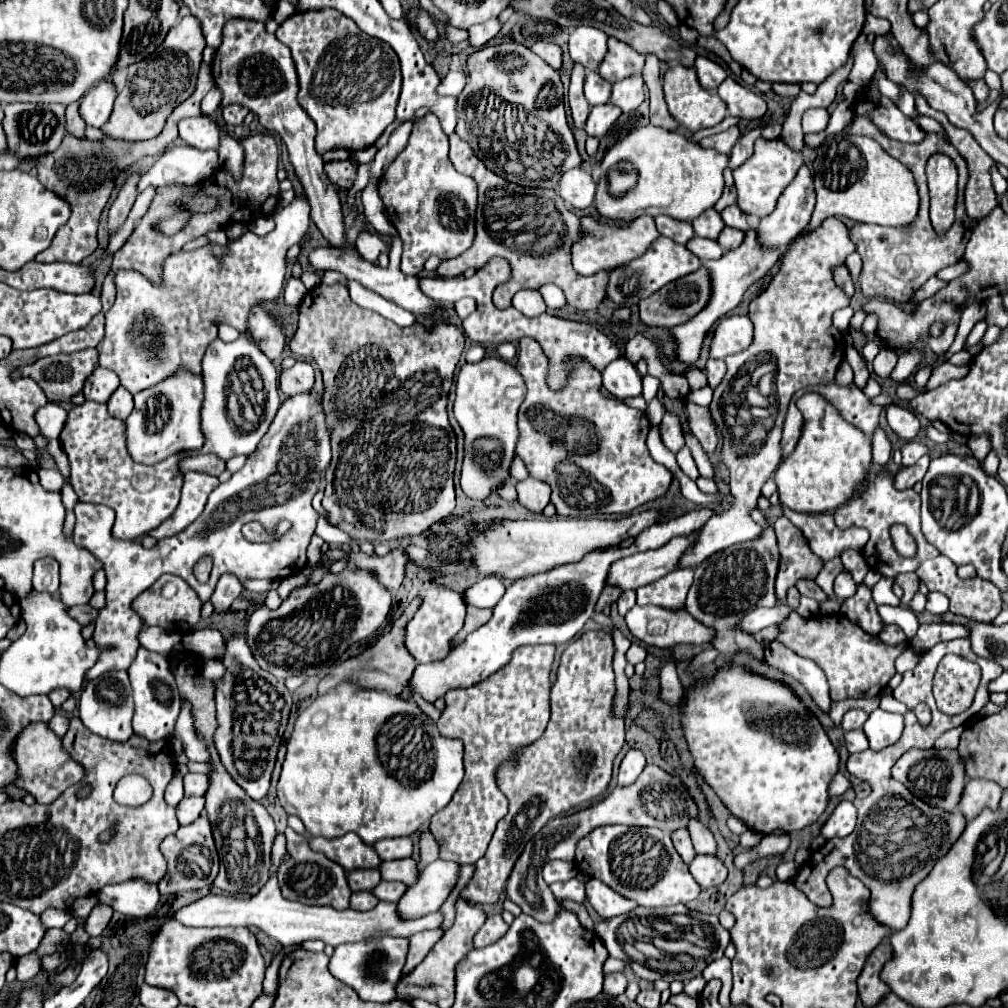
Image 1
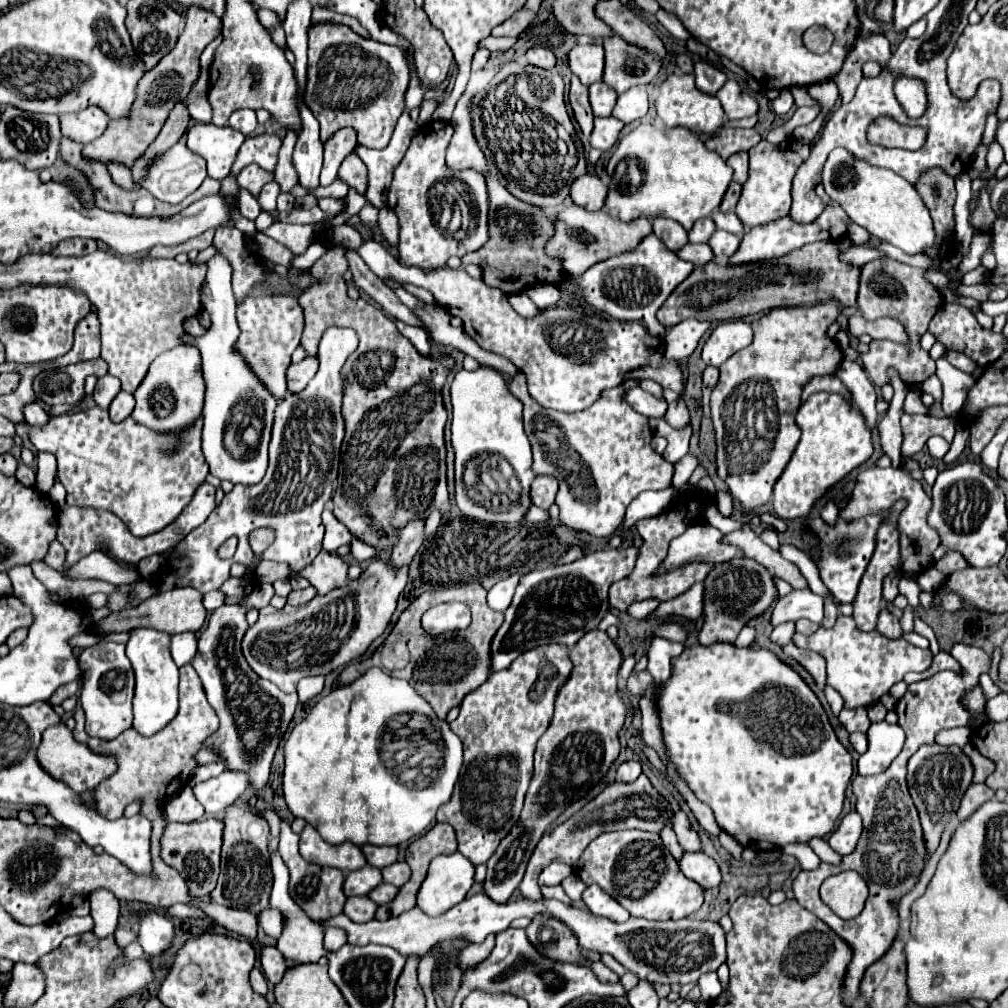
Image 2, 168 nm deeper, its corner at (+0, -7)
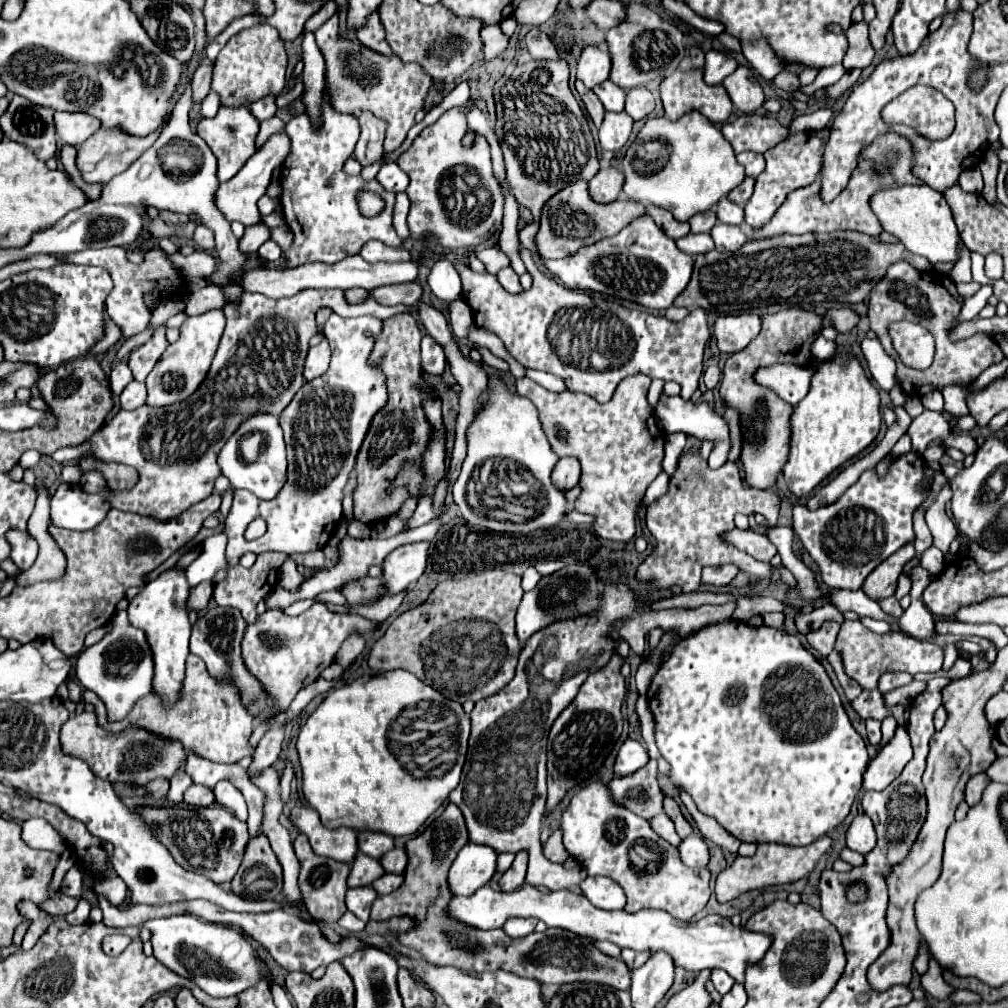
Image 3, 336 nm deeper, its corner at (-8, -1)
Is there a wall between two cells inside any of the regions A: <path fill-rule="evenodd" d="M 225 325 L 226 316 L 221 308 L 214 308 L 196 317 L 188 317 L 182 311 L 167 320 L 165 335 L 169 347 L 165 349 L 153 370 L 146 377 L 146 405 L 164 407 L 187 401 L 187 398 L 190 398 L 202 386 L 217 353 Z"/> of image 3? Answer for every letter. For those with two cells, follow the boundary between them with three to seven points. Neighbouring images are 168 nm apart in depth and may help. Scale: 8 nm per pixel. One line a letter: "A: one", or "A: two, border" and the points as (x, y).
A: two, border (188, 317), (182, 321), (179, 337), (169, 344)

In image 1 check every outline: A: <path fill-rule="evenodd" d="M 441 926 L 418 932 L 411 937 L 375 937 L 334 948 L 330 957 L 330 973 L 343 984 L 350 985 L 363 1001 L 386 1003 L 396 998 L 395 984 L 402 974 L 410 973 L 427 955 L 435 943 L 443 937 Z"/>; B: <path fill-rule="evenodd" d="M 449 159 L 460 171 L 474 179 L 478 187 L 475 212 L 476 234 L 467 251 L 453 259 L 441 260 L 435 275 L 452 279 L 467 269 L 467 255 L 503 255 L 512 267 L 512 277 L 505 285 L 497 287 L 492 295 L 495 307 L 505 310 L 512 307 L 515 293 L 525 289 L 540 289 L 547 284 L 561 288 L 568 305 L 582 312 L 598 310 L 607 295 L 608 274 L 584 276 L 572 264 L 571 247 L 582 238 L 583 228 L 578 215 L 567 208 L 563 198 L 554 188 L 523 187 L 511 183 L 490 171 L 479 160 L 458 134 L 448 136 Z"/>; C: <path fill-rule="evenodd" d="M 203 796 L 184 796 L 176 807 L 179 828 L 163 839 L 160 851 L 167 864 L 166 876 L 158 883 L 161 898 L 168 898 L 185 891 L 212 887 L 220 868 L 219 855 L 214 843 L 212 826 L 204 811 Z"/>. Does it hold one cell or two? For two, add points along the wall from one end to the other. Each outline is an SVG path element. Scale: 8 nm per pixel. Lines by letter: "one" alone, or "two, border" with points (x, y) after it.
A: two, border (408, 938), (408, 949), (402, 966), (402, 973)
B: one
C: two, border (204, 811), (191, 822), (180, 826)

